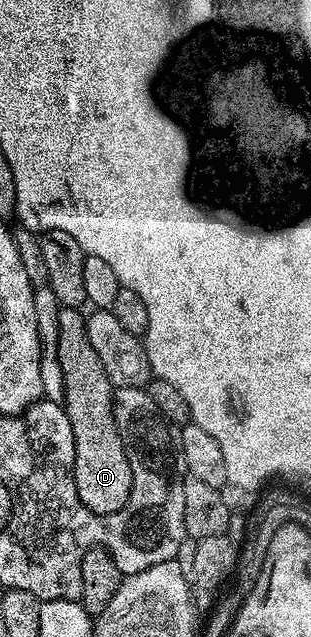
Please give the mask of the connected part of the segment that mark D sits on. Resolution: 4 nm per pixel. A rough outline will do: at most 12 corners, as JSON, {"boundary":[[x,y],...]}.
{"boundary":[[60,307],[57,358],[83,500],[109,512],[130,483],[113,386],[80,309]]}

